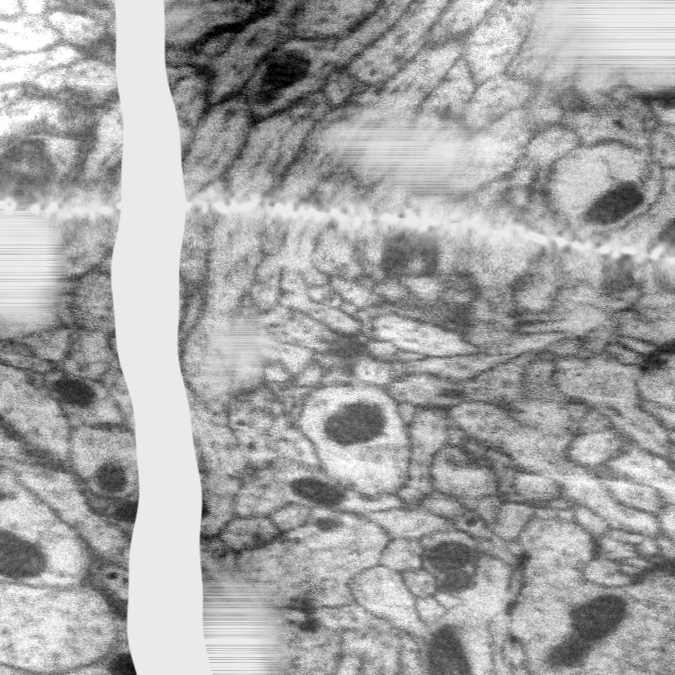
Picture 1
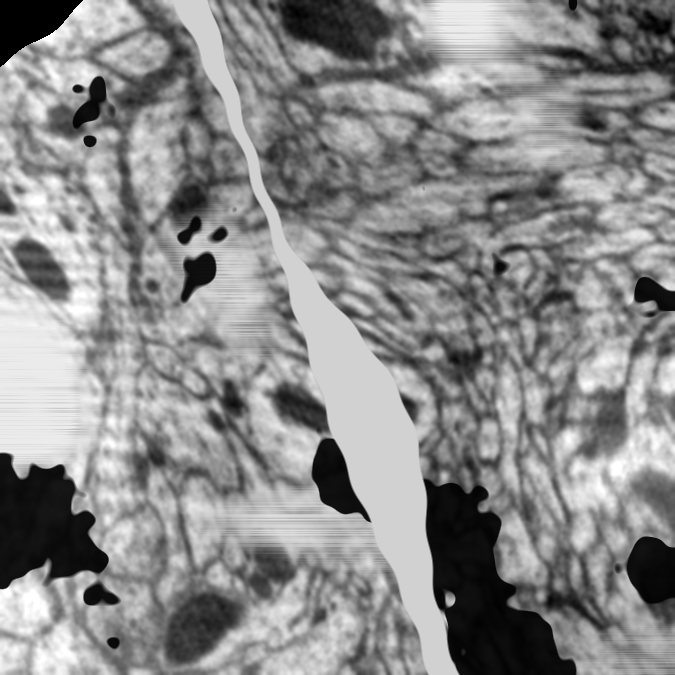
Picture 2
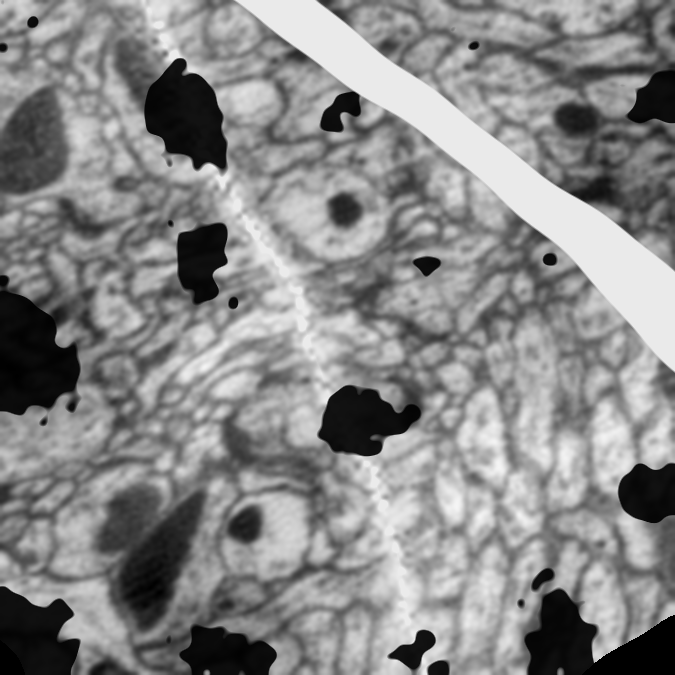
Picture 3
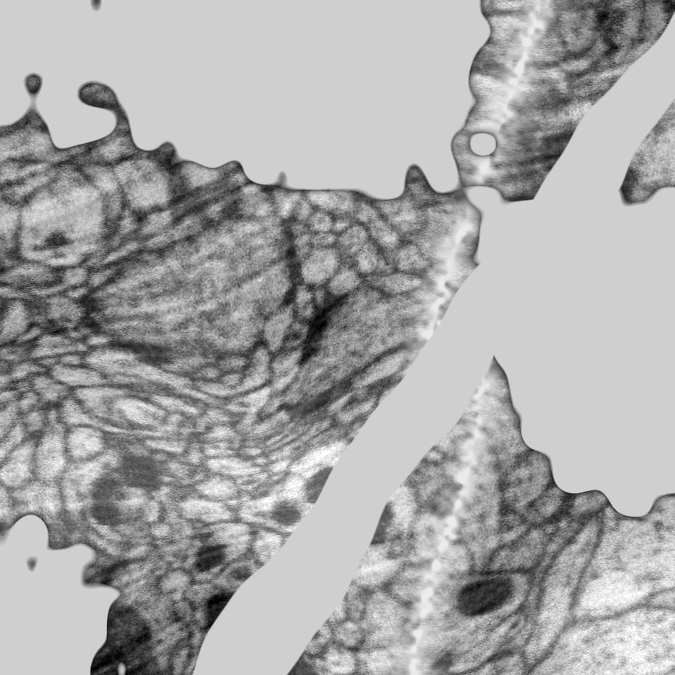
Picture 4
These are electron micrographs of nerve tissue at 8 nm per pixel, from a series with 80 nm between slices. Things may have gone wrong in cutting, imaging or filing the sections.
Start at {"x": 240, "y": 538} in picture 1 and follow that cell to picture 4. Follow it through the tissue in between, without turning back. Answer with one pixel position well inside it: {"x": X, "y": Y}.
{"x": 525, "y": 555}

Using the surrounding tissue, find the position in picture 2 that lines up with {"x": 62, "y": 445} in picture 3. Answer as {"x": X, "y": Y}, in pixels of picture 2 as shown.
{"x": 603, "y": 666}

